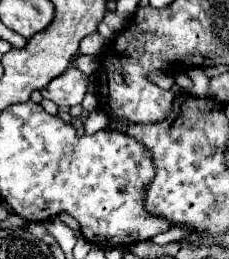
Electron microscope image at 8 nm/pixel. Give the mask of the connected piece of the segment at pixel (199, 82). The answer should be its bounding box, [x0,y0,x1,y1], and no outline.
[188,68,210,98]

